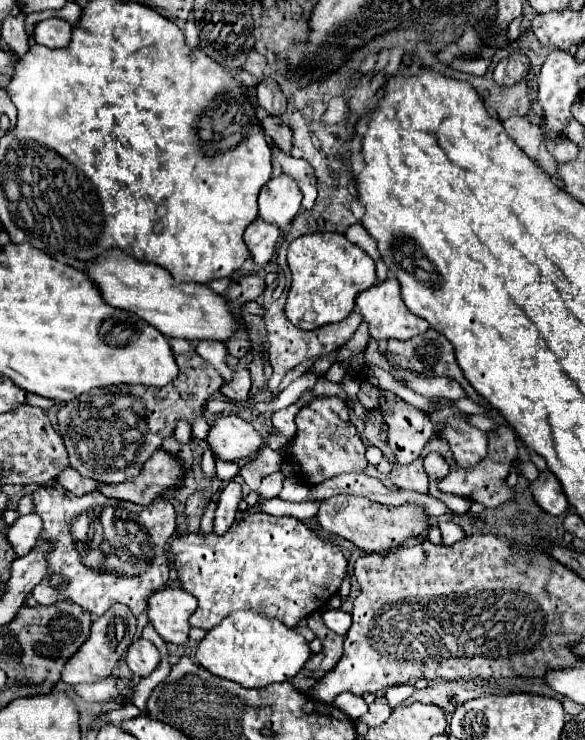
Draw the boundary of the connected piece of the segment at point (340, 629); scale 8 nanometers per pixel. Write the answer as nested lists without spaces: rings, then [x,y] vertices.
[[[328,609],[328,611],[324,611],[322,613],[322,619],[324,619],[324,625],[330,629],[330,631],[334,631],[334,633],[338,633],[338,635],[346,635],[346,631],[350,629],[350,625],[352,625],[352,617],[348,615],[348,613],[344,613],[344,611],[334,611],[334,609]]]

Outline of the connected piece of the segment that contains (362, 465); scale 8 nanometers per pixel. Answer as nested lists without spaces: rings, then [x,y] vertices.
[[[316,397],[296,415],[298,433],[286,447],[286,459],[300,467],[300,481],[308,487],[334,479],[342,473],[364,473],[368,467],[366,447],[358,429],[352,427],[346,401],[342,397]]]

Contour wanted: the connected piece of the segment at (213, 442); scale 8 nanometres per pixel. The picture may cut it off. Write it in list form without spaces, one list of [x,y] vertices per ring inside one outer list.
[[[238,415],[216,417],[210,423],[206,443],[220,461],[240,461],[254,457],[264,445],[256,429]]]

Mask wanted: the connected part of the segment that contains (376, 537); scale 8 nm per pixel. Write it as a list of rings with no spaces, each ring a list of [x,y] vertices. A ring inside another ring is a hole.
[[[334,495],[330,499],[324,499],[320,511],[316,513],[316,519],[326,531],[352,541],[366,553],[388,553],[392,549],[400,549],[408,539],[418,537],[422,531],[428,531],[428,515],[420,505],[404,503],[400,507],[388,507],[366,497],[352,495]]]

